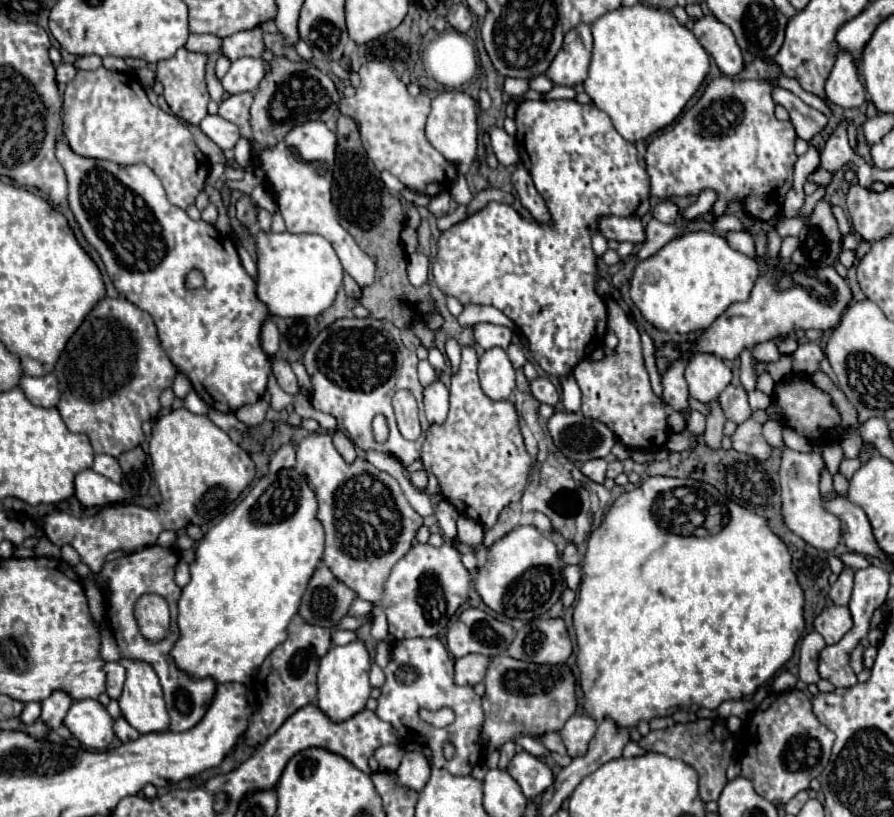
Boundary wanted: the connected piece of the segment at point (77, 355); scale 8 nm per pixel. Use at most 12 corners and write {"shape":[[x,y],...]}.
{"shape":[[101,298],[55,366],[95,454],[143,444],[177,368],[153,318]]}

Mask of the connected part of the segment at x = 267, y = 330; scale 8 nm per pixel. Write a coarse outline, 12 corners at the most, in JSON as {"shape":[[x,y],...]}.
{"shape":[[273,320],[261,330],[261,346],[269,356],[279,350],[279,330]]}

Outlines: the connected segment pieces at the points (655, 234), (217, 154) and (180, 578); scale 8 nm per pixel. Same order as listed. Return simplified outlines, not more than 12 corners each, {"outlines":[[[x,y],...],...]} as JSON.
{"outlines":[[[655,218],[647,222],[647,240],[637,252],[639,260],[653,256],[677,236],[675,224]],[[191,124],[199,150],[209,158],[209,162],[227,164],[227,158],[215,142],[209,142],[199,126]],[[179,560],[175,582],[181,588],[189,582],[189,566]]]}

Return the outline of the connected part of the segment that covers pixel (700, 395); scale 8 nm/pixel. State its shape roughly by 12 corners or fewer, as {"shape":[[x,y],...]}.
{"shape":[[695,354],[685,380],[699,402],[715,402],[731,370],[713,354]]}

